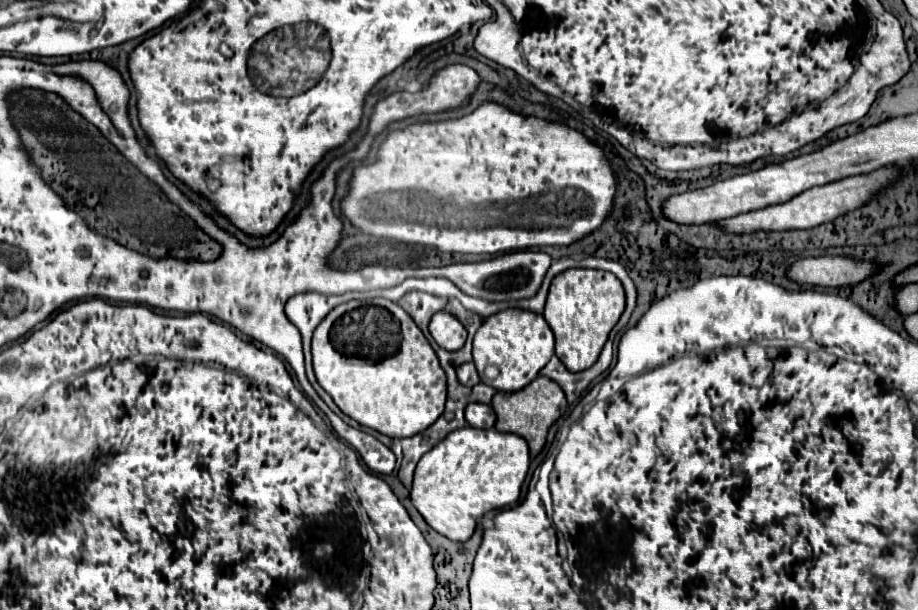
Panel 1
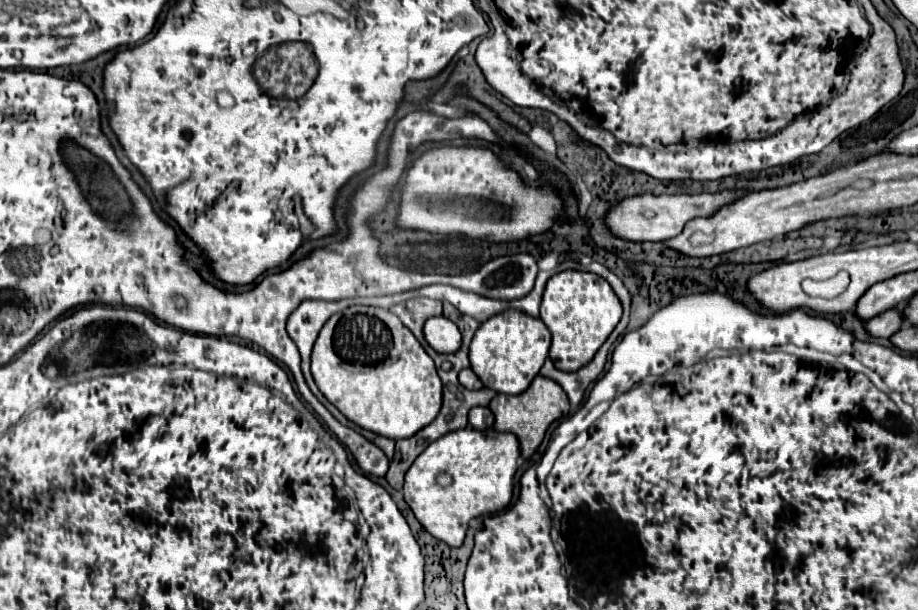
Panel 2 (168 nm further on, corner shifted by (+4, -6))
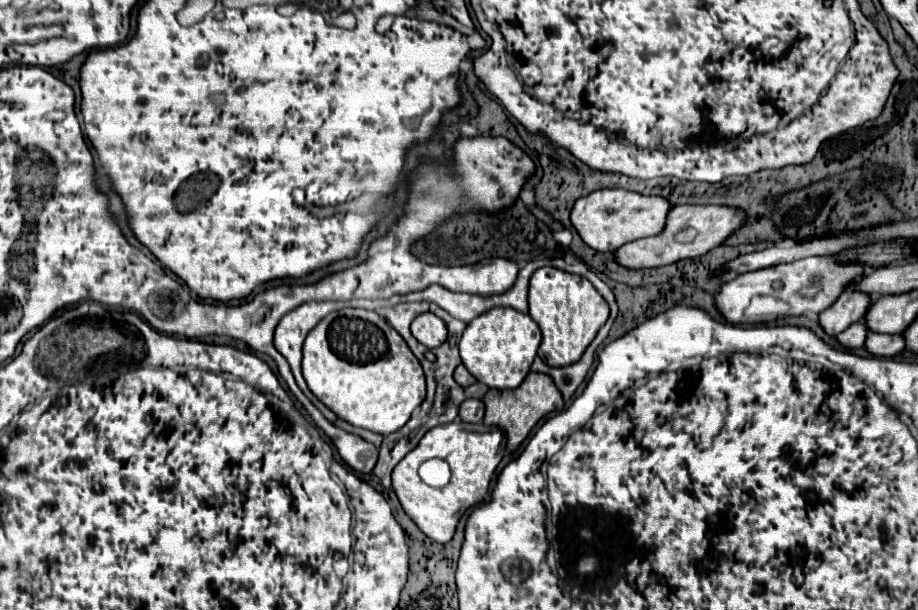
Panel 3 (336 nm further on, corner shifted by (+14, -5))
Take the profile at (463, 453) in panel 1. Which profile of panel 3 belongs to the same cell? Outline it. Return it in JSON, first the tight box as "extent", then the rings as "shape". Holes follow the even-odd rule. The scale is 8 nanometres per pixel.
{"extent":[392,421,504,543],"shape":[[[452,421],[440,427],[430,429],[418,447],[410,451],[394,469],[392,473],[392,485],[398,495],[398,501],[406,515],[418,525],[418,529],[430,537],[436,543],[448,543],[456,531],[462,515],[476,505],[482,505],[490,501],[490,481],[492,475],[502,459],[500,445],[502,445],[504,433],[496,427],[480,427],[480,425],[468,425],[462,421]],[[430,457],[440,457],[450,465],[452,479],[442,489],[432,489],[418,477],[418,467],[422,461]]]}

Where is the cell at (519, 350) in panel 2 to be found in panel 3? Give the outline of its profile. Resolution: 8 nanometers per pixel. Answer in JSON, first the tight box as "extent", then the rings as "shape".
{"extent":[458,307,540,389],"shape":[[[494,307],[468,323],[458,345],[464,367],[480,383],[494,389],[516,389],[530,371],[540,339],[540,329],[530,315],[508,307]]]}

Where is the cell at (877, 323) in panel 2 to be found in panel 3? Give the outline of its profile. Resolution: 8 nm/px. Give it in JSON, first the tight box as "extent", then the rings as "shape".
{"extent":[838,319,868,349],"shape":[[[862,319],[862,321],[850,325],[846,331],[842,331],[838,335],[838,341],[850,349],[858,349],[858,347],[864,347],[866,335],[868,335],[868,327],[866,327],[866,321]]]}

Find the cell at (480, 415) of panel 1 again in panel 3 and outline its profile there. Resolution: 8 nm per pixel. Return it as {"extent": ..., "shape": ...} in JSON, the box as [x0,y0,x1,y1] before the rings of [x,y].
{"extent":[458,399,484,423],"shape":[[[466,399],[462,405],[460,405],[460,411],[458,411],[460,419],[466,421],[466,423],[480,423],[484,419],[484,403],[478,401],[478,399]]]}

